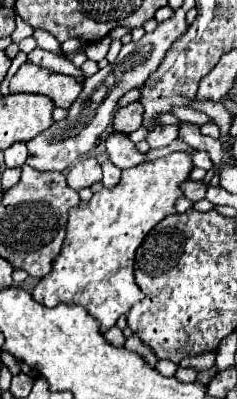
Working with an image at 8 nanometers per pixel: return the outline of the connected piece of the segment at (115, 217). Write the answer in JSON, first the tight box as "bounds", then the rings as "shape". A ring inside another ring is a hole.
{"bounds":[33,151,193,333],"shape":[[[177,151],[167,157],[161,157],[157,161],[145,161],[133,169],[125,169],[121,173],[121,181],[107,189],[103,187],[97,191],[87,203],[79,203],[69,211],[69,223],[67,223],[67,235],[61,249],[61,255],[53,261],[51,275],[45,275],[37,287],[33,289],[33,299],[39,301],[45,307],[57,307],[57,305],[81,305],[93,319],[97,319],[101,333],[111,329],[117,319],[127,313],[133,303],[143,299],[143,291],[137,287],[133,277],[133,259],[137,247],[143,243],[145,235],[165,217],[175,215],[175,201],[183,197],[181,183],[189,179],[193,171],[193,157],[191,153]]]}

